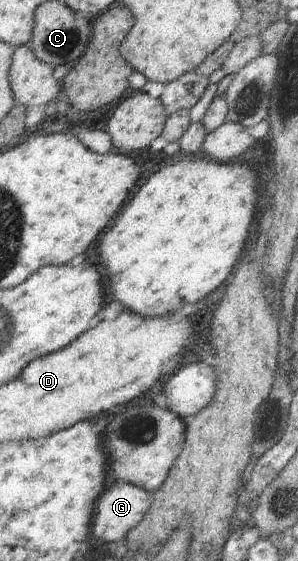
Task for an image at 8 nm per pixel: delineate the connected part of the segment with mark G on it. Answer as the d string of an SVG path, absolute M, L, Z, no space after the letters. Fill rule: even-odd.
M116 479L116 483L98 497L92 533L102 541L120 541L128 529L138 525L150 503L152 495L146 489Z

